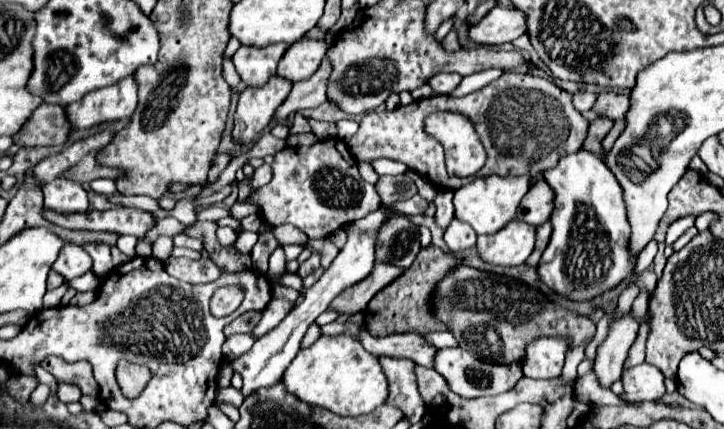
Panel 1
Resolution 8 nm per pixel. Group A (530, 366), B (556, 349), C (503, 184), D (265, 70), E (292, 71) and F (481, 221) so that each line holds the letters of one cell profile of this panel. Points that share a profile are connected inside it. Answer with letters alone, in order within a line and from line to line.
A B
C F
D
E

